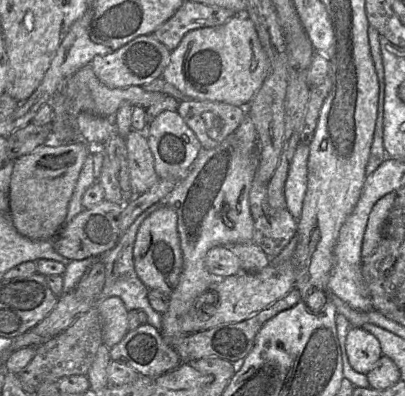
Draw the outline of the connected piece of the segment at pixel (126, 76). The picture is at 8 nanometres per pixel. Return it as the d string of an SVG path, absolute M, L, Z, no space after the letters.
M153 34L138 36L116 51L95 56L91 67L95 75L110 88L143 86L160 78L170 61L171 51Z

